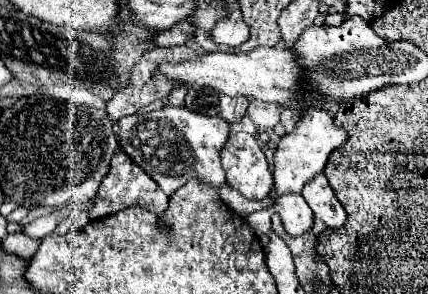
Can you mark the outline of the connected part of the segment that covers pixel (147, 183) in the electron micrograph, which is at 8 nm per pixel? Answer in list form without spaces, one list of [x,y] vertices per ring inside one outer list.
[[[115,153],[111,159],[111,169],[105,175],[105,179],[101,181],[101,189],[97,191],[95,199],[93,199],[93,207],[89,211],[89,219],[97,221],[101,217],[109,217],[121,209],[127,207],[143,207],[149,209],[151,213],[165,213],[169,203],[169,197],[165,197],[165,193],[161,193],[161,189],[157,187],[155,181],[151,181],[151,177],[147,173],[141,173],[141,169],[137,169],[137,165],[133,165],[133,161],[129,161],[129,157],[125,157],[125,153]]]

